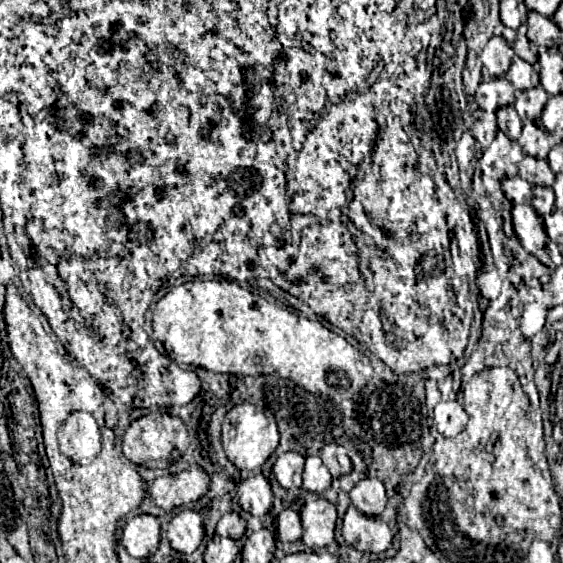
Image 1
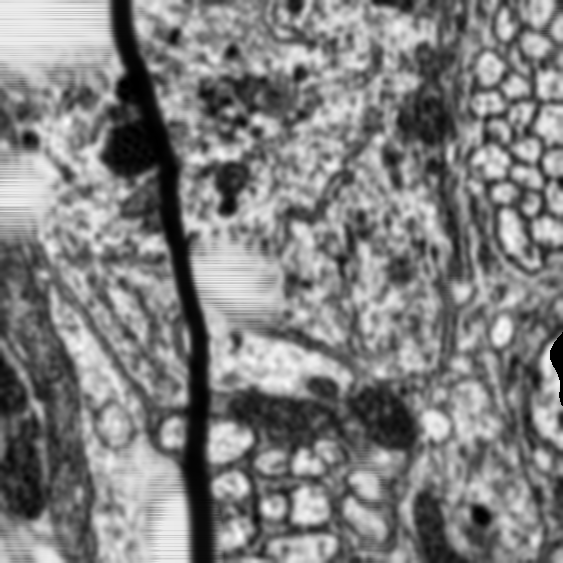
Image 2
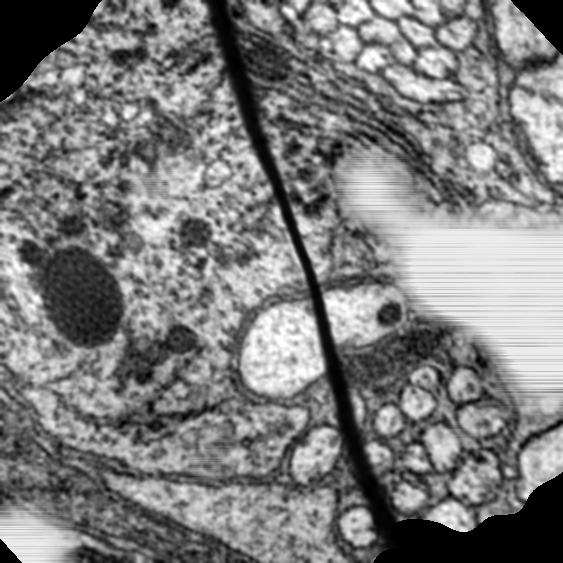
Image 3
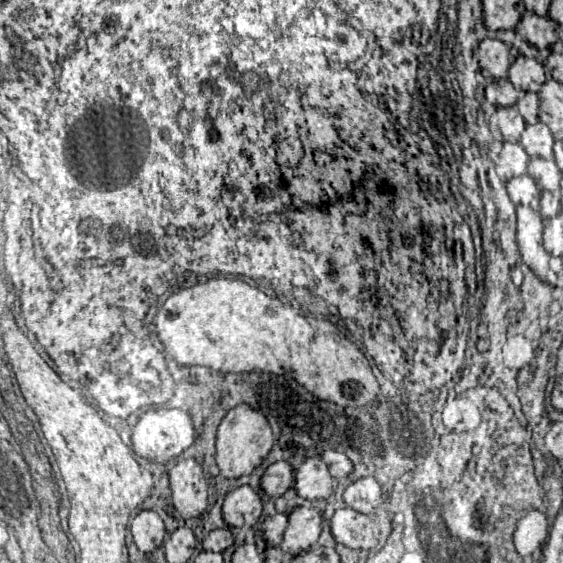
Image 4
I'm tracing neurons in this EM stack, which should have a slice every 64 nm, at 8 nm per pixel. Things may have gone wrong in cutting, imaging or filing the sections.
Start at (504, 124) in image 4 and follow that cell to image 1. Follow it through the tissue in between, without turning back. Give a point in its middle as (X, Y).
(507, 120)

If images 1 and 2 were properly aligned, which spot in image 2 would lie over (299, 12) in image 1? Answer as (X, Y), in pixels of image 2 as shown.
(298, 10)

